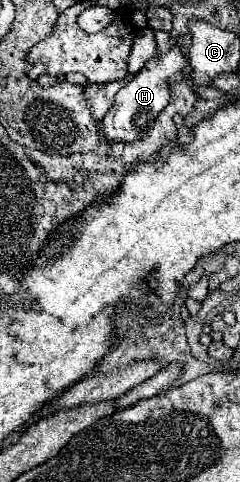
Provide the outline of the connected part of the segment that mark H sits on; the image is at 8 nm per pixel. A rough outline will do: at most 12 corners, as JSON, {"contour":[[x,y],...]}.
{"contour":[[169,36],[115,94],[107,140],[145,136],[187,64]]}

